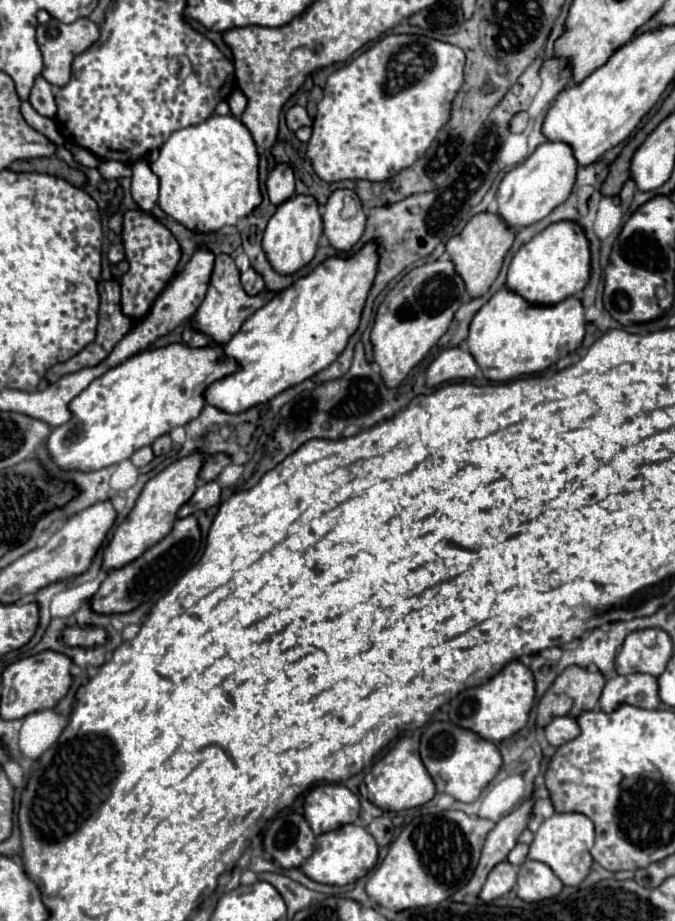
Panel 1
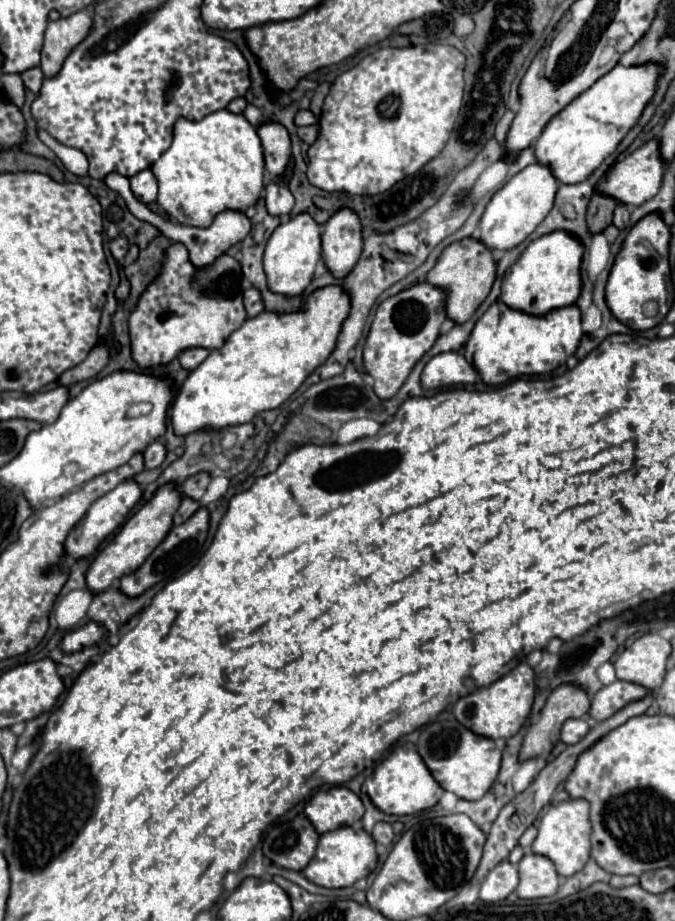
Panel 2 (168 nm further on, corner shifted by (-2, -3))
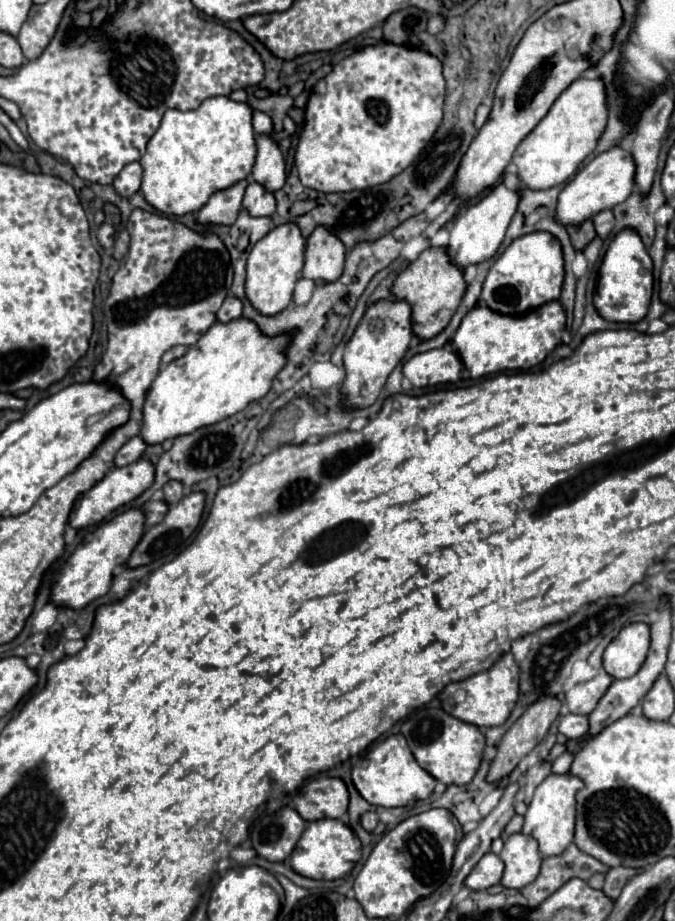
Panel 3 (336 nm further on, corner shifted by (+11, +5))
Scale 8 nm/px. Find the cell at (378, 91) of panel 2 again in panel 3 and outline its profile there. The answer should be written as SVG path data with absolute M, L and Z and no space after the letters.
M375 44L343 58L321 78L307 102L305 126L295 152L295 166L303 186L319 192L351 192L383 184L403 172L433 138L445 100L443 62L425 50L411 50L399 44Z

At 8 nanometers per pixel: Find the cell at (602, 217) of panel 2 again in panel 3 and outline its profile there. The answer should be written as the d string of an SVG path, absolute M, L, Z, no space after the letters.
M585 220L585 222L577 224L577 226L567 226L567 232L571 236L573 248L577 248L577 250L583 250L597 236L595 226L593 226L591 220Z

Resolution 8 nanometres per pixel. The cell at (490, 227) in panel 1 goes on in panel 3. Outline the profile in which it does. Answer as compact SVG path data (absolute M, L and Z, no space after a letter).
M427 248L421 252L421 256L415 262L411 262L397 276L391 292L395 298L403 298L411 304L413 332L419 338L427 340L427 338L437 336L449 324L451 316L461 304L465 290L467 290L467 282L463 278L463 270L453 268L453 264L449 264L449 256L445 256L445 248Z

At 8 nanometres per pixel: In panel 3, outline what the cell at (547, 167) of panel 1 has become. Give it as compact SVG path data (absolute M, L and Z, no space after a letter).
M499 182L489 194L485 194L477 204L465 208L455 220L453 224L449 224L449 246L447 246L447 254L451 256L451 262L457 264L459 268L465 268L469 264L477 264L483 260L489 260L495 256L495 252L499 250L505 232L511 224L513 212L517 212L517 204L521 200L521 190L509 190L503 182Z

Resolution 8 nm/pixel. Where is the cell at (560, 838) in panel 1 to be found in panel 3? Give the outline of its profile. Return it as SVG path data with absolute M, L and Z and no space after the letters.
M549 774L535 790L533 800L525 812L525 824L523 834L533 836L539 842L539 850L545 858L563 854L569 844L573 844L573 830L575 830L575 794L583 788L583 782L579 778L573 778L569 774L555 776Z

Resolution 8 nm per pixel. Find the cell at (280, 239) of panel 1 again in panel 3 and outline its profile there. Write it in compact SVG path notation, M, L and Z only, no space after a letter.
M287 222L287 224L275 226L273 230L269 230L251 248L249 258L247 258L245 292L251 304L267 316L273 316L281 312L283 308L287 308L287 304L293 298L295 282L303 270L303 260L305 260L305 238L301 236L301 230L297 228L297 224Z

